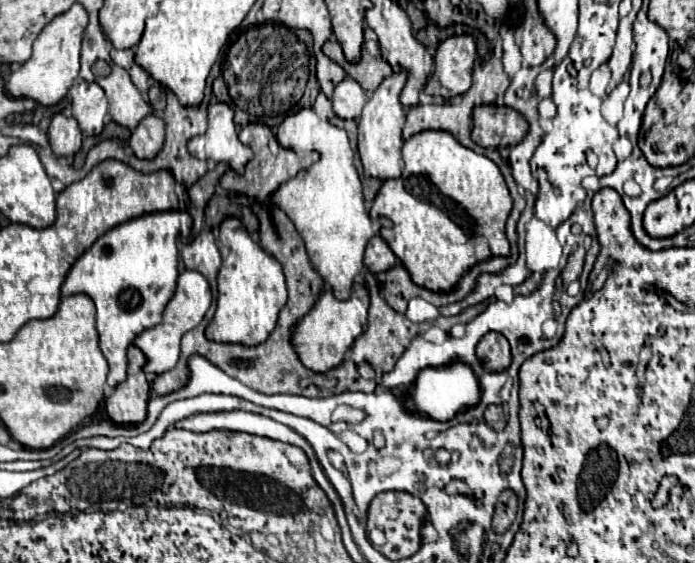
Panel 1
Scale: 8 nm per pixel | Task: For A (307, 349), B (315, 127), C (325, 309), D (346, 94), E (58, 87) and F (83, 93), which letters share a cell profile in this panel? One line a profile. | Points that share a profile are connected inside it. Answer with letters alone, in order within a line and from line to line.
A C
B
D
E
F

